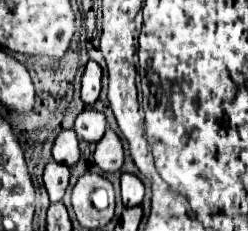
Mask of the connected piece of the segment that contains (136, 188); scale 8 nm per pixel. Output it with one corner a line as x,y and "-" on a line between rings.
122,174
122,202
126,208
140,206
144,198
144,184
134,174

